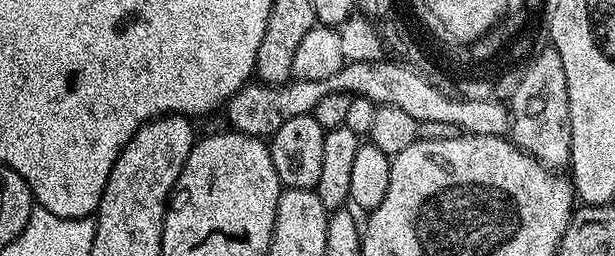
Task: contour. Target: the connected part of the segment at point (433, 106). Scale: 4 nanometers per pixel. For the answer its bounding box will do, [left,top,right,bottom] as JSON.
[323,58,511,136]

